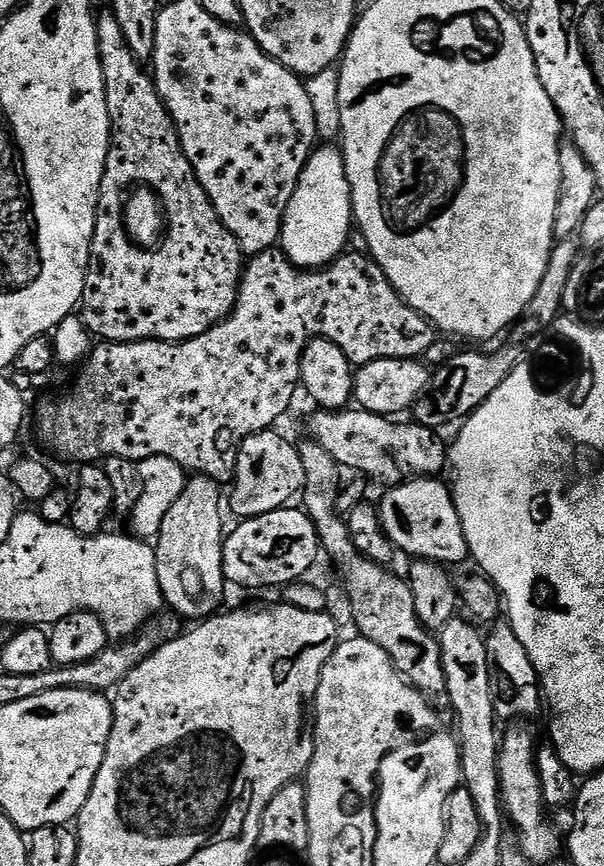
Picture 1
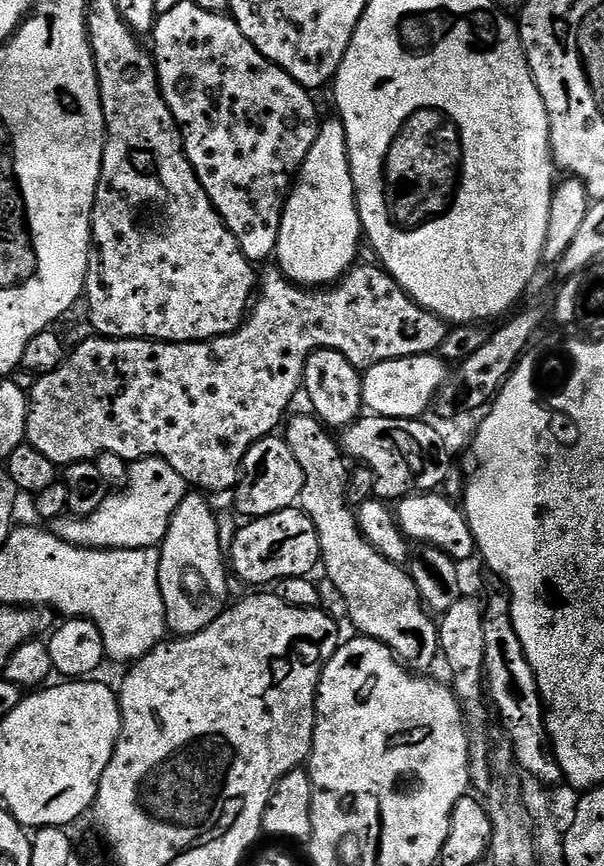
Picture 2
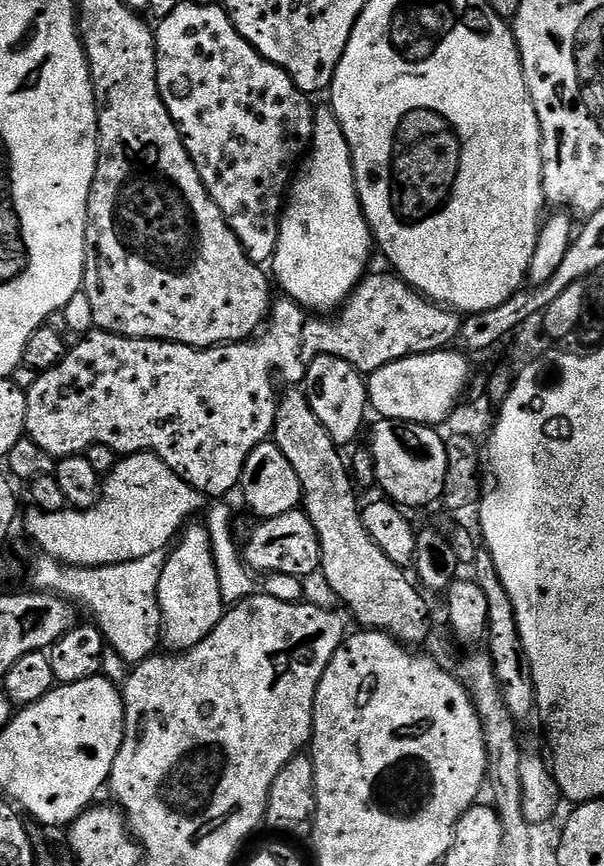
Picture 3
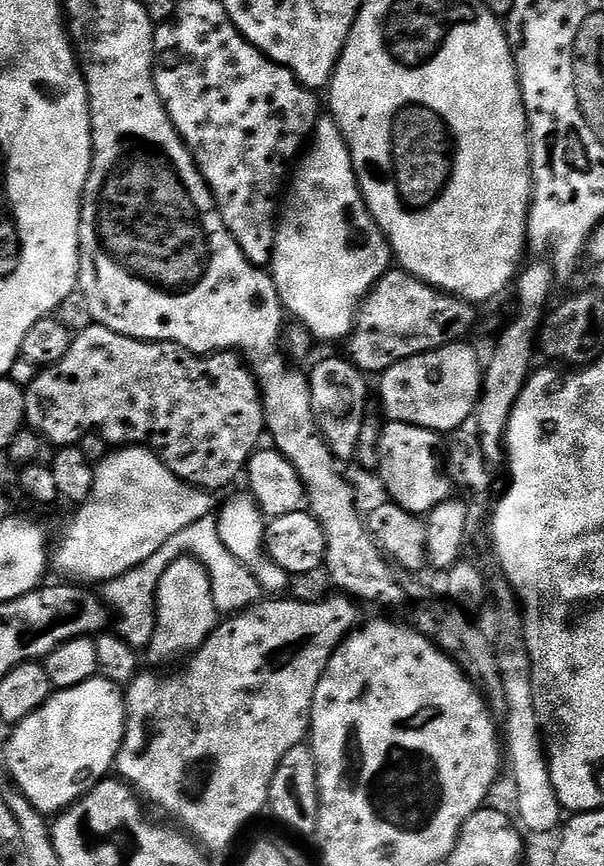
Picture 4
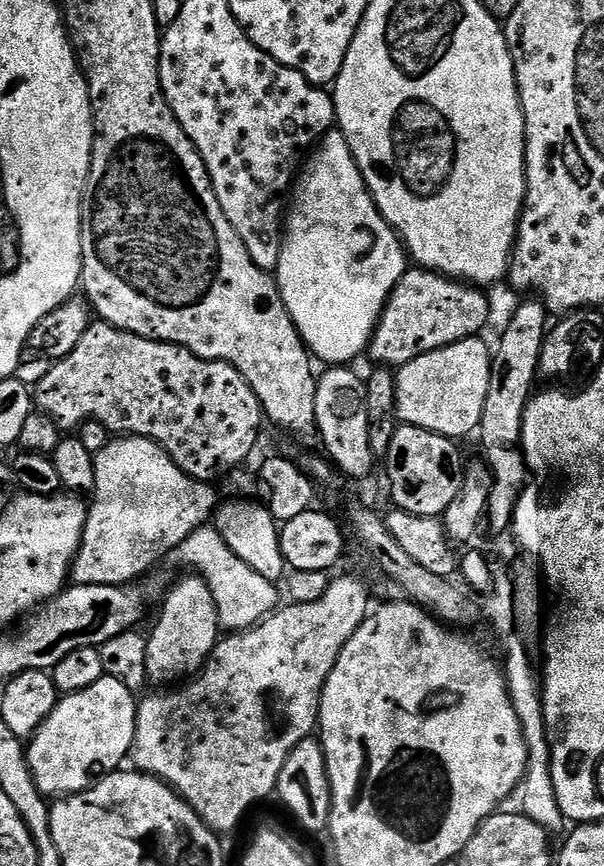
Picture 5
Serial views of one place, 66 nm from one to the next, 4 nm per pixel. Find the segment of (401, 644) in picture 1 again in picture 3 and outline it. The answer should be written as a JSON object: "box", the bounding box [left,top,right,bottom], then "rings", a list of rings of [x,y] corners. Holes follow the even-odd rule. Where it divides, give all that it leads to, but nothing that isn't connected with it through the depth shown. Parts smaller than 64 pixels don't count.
{"box":[271,390,430,646],"rings":[[[288,390],[285,396],[283,393],[279,397],[271,439],[278,450],[286,454],[286,462],[294,466],[294,474],[298,474],[302,510],[310,518],[320,543],[319,571],[324,572],[339,603],[348,607],[365,629],[387,632],[405,646],[427,645],[430,627],[425,593],[413,583],[409,573],[390,562],[390,558],[378,550],[374,538],[366,534],[360,517],[362,504],[356,501],[358,489],[349,465],[345,457],[344,460],[340,457],[341,449],[330,438],[326,426],[322,426],[314,410],[310,410],[303,391]]]}

